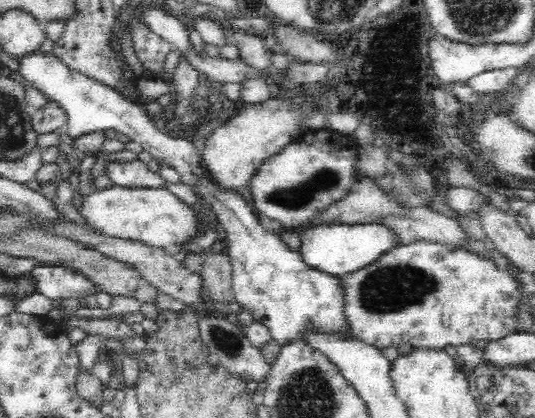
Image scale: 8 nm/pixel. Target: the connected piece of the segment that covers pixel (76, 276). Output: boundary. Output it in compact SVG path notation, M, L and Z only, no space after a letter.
M39 264L29 271L28 276L35 287L34 291L51 300L66 299L68 302L74 302L99 292L85 275L64 266Z

